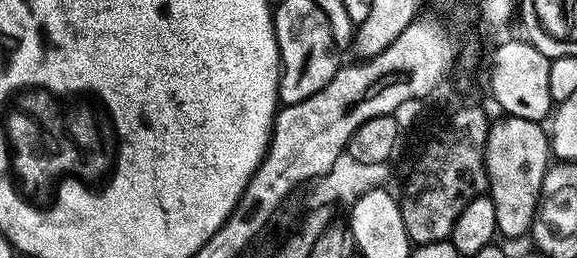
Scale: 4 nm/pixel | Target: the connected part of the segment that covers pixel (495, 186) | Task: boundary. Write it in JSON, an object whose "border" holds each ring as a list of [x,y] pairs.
{"border":[[[501,116],[487,128],[485,165],[489,198],[496,211],[497,232],[506,237],[523,237],[529,232],[538,207],[540,189],[550,166],[547,130],[527,118]]]}

